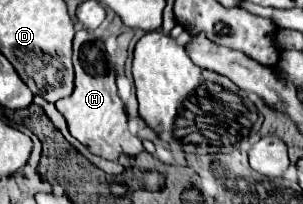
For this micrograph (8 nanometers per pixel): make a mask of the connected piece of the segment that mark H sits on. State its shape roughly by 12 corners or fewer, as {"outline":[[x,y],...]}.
{"outline":[[87,29],[75,35],[69,133],[117,161],[143,151],[127,129],[115,69]]}

